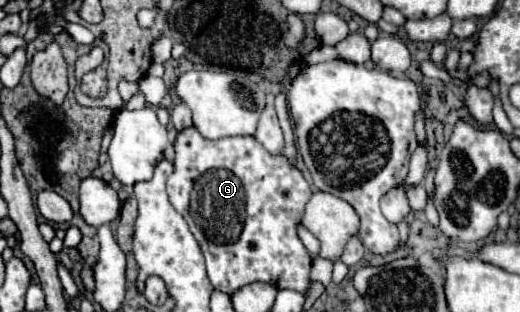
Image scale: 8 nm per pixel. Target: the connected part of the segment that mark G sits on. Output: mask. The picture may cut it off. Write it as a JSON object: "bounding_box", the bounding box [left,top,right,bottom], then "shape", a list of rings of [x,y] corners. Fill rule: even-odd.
{"bounding_box":[168,126,312,296],"shape":[[[190,126],[178,132],[174,148],[176,170],[168,178],[168,196],[200,244],[212,286],[224,294],[234,294],[246,284],[270,282],[272,286],[290,288],[306,296],[310,292],[312,260],[300,242],[296,228],[304,216],[304,206],[310,200],[312,190],[300,170],[282,154],[270,156],[252,136],[208,140],[200,136],[194,126]]]}

